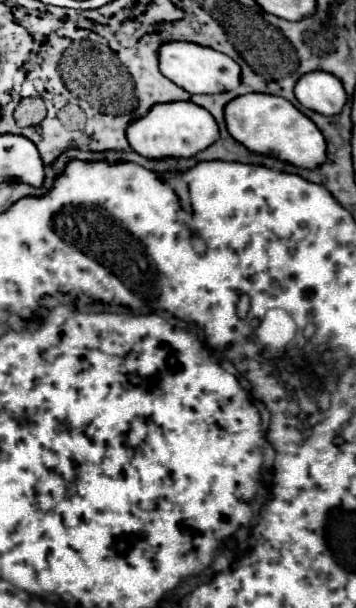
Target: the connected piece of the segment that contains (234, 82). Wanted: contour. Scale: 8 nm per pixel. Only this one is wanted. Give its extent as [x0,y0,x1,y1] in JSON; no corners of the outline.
[160,43,240,95]

